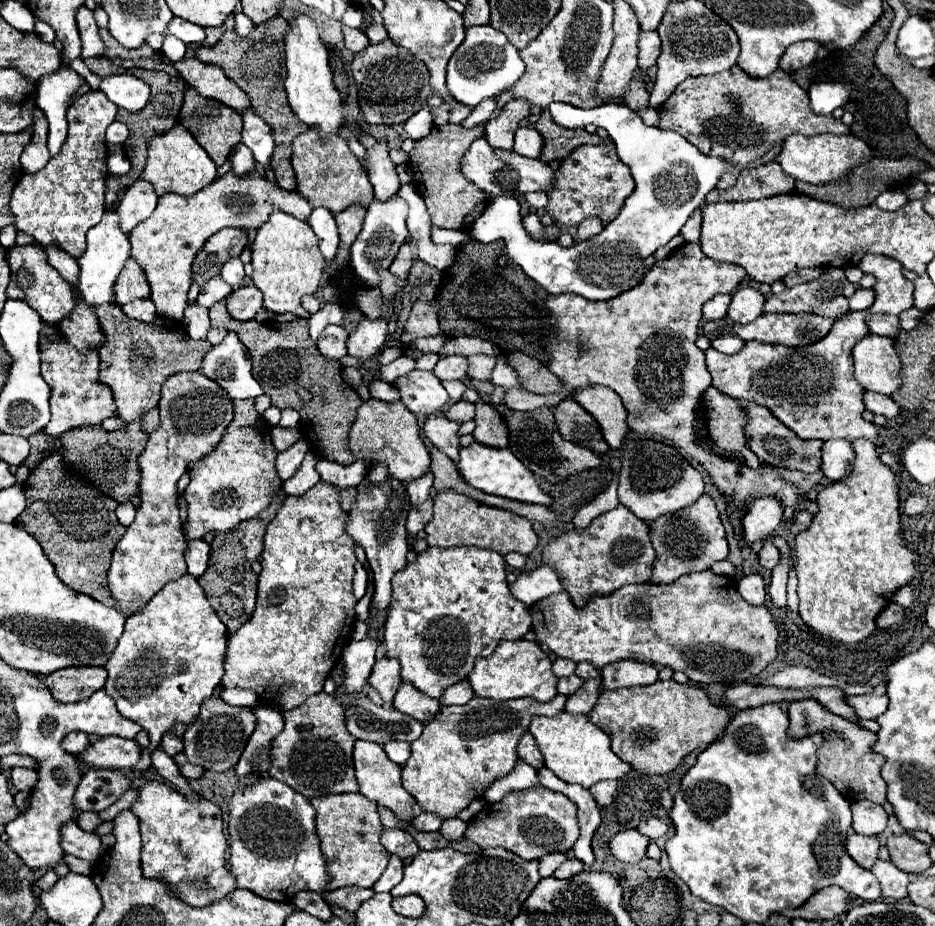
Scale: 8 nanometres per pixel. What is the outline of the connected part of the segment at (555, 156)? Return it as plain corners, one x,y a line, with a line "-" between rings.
548,110
540,112
540,120
534,124
534,128
542,134
544,138
544,148
540,154
540,160
544,162
554,162
566,158
574,148
584,146
584,144
604,144
596,134
588,134
584,128
564,128
558,126

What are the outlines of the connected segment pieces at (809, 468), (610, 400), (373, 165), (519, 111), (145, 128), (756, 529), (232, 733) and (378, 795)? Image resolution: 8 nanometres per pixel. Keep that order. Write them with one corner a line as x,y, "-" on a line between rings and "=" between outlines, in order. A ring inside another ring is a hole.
754,402
746,404
748,424
746,424
746,436
748,436
748,448
770,466
778,468
790,468
790,470
802,470
802,472
818,472
822,466
822,440
802,440
798,438
790,428
786,428
772,412
764,406
758,406
=
596,386
576,390
574,400
598,420
604,432
604,440
610,444
610,448
620,448
624,436
630,430
626,422
628,412
620,396
616,396
616,392
612,392
610,388
=
378,142
374,148
368,150
364,158
364,166
368,172
368,178
374,186
376,200
390,200
396,196
400,188
400,180
396,174
396,166
392,164
388,156
388,144
=
510,100
496,118
490,118
484,124
486,140
494,148
512,150
514,134
516,134
518,126
520,126
520,120
530,116
530,108
532,106
528,104
528,100
=
144,72
142,76
144,82
148,82
148,86
152,88
152,96
146,104
144,110
140,112
124,112
124,110
118,110
118,116
116,120
126,124
128,130
130,130
130,136
128,140
124,142
124,156
130,160
132,164
132,170
126,174
126,176
108,176
108,186
106,186
106,206
112,206
118,202
118,196
134,182
140,178
142,170
144,170
144,164
146,164
146,158
148,158
148,140
152,140
156,134
162,134
170,128
176,126
178,122
178,112
182,108
182,100
184,100
184,90
186,90
186,82
180,78
180,76
168,76
166,72
=
760,498
756,500
748,514
742,518
742,526
744,526
744,540
748,544
756,542
756,540
764,540
768,536
774,534
774,530
778,528
780,520
782,520
782,504
776,498
=
210,696
204,700
200,716
188,724
182,740
184,740
184,754
192,764
202,766
204,770
212,772
224,772
228,768
234,768
250,734
256,728
256,716
252,708
236,708
224,704
220,696
=
356,742
354,746
354,768
356,768
356,780
358,780
358,786
360,786
360,794
366,796
368,800
374,800
378,806
384,806
388,810
392,810
400,820
408,822
418,816
422,810
418,806
418,802
414,800
412,794
408,794
402,786
402,780
400,780
400,774
402,774
402,768
398,764
394,764
382,744
374,744
374,742

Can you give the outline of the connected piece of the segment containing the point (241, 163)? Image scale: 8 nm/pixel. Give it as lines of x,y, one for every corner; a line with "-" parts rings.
238,144
234,148
234,152
230,156
230,162
232,162
232,170
240,176
256,170
256,162
252,160
252,152
248,152
248,148
244,148
244,144

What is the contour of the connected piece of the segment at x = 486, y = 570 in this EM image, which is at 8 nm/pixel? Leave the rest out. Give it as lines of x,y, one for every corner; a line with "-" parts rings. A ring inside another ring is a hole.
428,548
418,554
416,562
396,572
392,578
392,602
384,626
386,656
396,658
402,666
402,678
412,682
420,692
440,700
442,692
468,678
476,658
488,658
500,640
520,640
532,628
528,606
510,594
506,582
504,558
482,548

